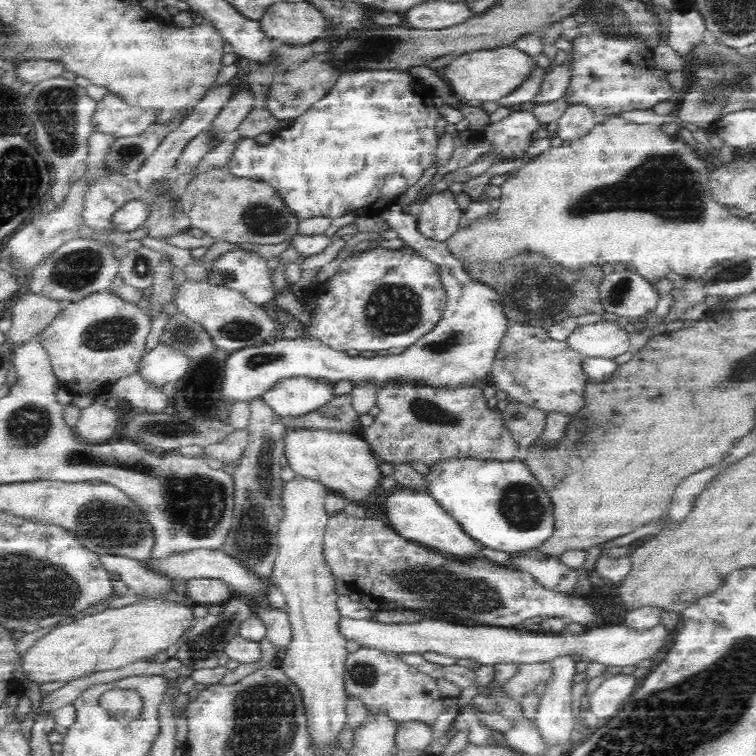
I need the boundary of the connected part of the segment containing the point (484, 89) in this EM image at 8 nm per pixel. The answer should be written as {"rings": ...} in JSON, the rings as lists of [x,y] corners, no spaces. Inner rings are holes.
{"rings":[[[502,45],[461,53],[446,64],[439,74],[458,100],[469,100],[479,105],[483,102],[498,101],[516,90],[529,76],[530,68],[535,62],[534,57],[528,56],[513,45]]]}

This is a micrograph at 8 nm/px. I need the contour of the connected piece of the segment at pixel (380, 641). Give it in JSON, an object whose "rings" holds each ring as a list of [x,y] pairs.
{"rings":[[[338,616],[338,634],[342,638],[350,642],[358,643],[361,647],[376,649],[382,652],[391,652],[397,655],[405,654],[424,654],[424,652],[436,652],[450,656],[450,658],[468,658],[473,660],[476,666],[486,664],[488,666],[497,664],[510,664],[510,662],[538,662],[538,660],[552,660],[560,654],[571,656],[576,663],[580,660],[586,662],[600,662],[604,666],[622,666],[637,665],[638,662],[656,656],[660,649],[666,644],[666,636],[669,632],[666,627],[658,623],[656,626],[645,631],[637,631],[630,629],[622,624],[610,625],[589,630],[587,633],[575,635],[567,631],[562,631],[558,635],[542,635],[538,632],[514,632],[514,630],[506,630],[506,628],[496,628],[491,626],[472,626],[472,625],[456,625],[444,620],[436,618],[426,618],[420,622],[404,622],[404,624],[382,624],[364,618],[350,618],[347,616]]]}

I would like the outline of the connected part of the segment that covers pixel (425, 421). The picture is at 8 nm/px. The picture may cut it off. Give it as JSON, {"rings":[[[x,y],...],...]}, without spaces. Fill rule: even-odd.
{"rings":[[[388,383],[377,389],[375,405],[380,412],[364,429],[364,441],[379,464],[409,464],[414,460],[430,465],[448,456],[504,461],[521,458],[521,449],[506,424],[503,410],[495,407],[476,386],[448,390]]]}

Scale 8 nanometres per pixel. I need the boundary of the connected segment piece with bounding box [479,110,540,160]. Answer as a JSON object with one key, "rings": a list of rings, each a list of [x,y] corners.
{"rings":[[[512,110],[508,118],[496,124],[488,124],[479,135],[494,142],[490,152],[499,155],[501,160],[517,159],[524,156],[523,151],[530,146],[534,130],[539,125],[532,111]]]}

